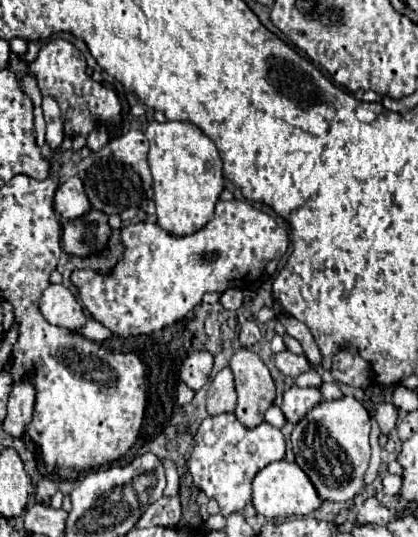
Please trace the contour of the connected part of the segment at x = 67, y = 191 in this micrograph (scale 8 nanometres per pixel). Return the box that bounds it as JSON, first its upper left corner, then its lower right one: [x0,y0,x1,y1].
[54,176,92,220]

